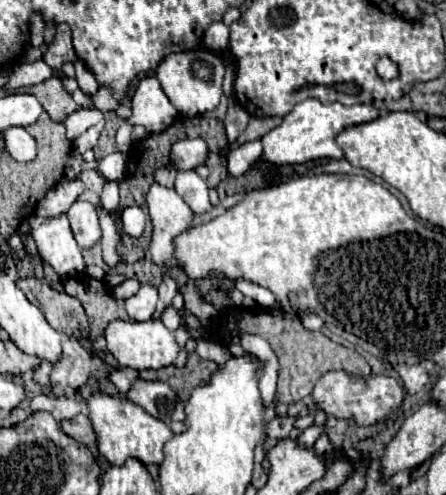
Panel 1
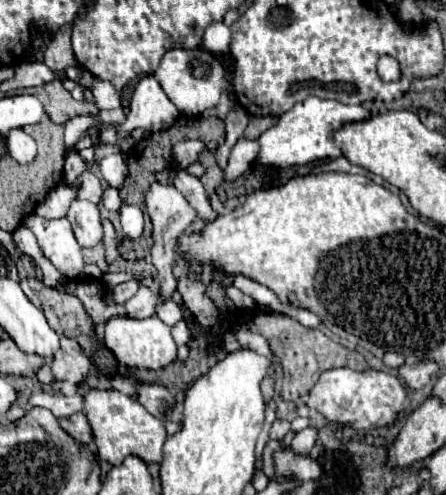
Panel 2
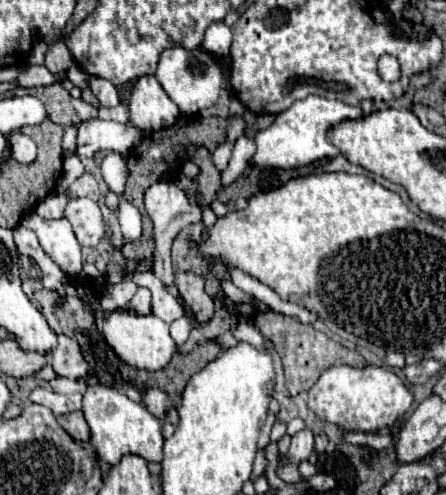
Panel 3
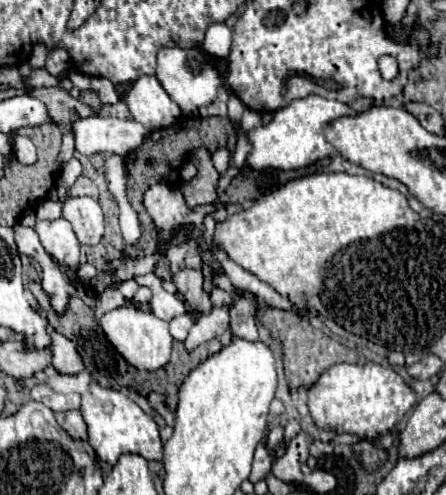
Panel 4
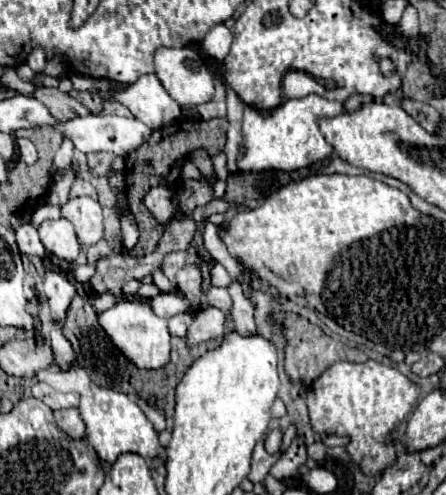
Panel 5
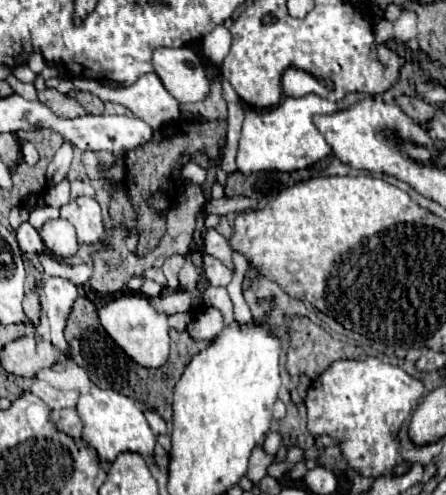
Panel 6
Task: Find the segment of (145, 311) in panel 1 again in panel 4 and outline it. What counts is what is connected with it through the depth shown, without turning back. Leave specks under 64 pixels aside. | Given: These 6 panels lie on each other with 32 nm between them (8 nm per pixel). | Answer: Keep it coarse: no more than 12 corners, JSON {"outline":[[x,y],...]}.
{"outline":[[140,286],[132,304],[150,308],[150,288]]}

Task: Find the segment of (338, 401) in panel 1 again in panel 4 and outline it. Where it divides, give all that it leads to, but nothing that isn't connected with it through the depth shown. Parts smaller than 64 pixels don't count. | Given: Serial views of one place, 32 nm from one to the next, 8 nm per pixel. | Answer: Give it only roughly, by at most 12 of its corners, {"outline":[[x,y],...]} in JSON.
{"outline":[[374,362],[330,366],[308,392],[320,428],[360,434],[354,452],[374,470],[378,438],[416,402]]}

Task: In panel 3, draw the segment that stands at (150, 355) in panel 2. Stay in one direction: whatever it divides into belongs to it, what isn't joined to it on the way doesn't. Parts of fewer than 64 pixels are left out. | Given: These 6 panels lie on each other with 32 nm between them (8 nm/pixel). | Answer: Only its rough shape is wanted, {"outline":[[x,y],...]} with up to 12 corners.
{"outline":[[134,312],[104,318],[104,340],[134,368],[160,370],[168,324]]}

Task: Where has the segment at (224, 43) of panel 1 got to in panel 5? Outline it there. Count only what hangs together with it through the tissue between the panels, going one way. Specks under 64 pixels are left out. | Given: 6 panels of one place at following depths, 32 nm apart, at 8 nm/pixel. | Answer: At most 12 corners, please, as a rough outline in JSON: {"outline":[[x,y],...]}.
{"outline":[[216,24],[202,40],[202,50],[224,60],[232,32]]}

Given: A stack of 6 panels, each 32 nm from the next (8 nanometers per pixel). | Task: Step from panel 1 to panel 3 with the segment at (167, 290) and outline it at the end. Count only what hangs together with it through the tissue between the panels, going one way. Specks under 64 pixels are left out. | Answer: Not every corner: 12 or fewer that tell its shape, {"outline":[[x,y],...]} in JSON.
{"outline":[[172,182],[146,190],[154,222],[152,268],[162,286],[174,286],[172,242],[188,224],[200,222]]}

